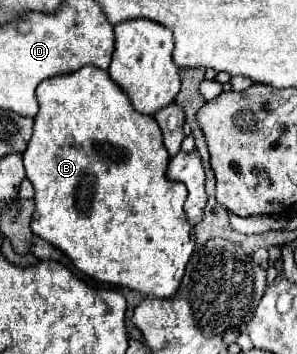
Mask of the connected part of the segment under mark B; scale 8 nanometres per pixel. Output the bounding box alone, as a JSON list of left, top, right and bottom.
[24,65,194,299]

